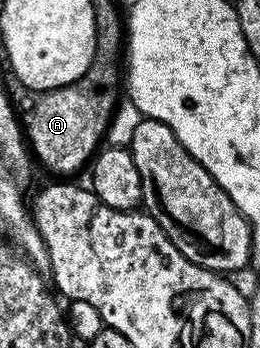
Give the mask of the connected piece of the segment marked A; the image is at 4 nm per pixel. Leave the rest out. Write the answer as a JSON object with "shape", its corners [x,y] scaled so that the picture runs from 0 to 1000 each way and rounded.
{"shape":[[[327,227],[315,239],[262,239],[254,250],[215,250],[208,261],[138,264],[123,282],[73,319],[73,342],[123,443],[127,434],[142,443],[146,463],[181,489],[223,491],[235,500],[223,506],[235,509],[277,506],[265,500],[304,489],[327,466],[331,477],[392,420],[396,391],[435,345],[435,319],[404,319],[404,330],[388,330],[388,319],[358,307],[358,239]]]}

